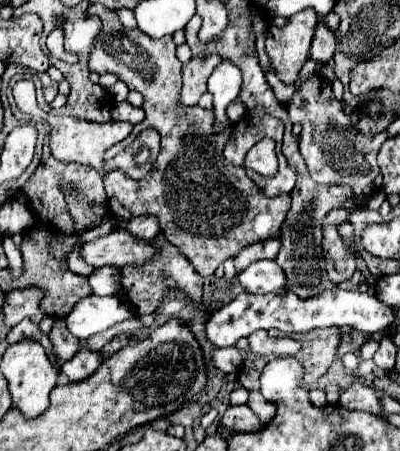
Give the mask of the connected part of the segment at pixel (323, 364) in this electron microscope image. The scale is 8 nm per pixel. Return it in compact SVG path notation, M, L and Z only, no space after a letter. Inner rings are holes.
M317 328L305 334L293 334L295 340L303 344L301 364L305 366L305 380L319 380L337 356L341 344L341 328Z

